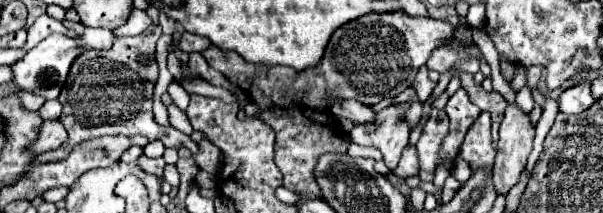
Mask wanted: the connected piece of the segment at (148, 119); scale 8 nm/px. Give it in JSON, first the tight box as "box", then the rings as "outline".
{"box":[36,24,198,164],"outline":[[[152,24],[150,28],[146,28],[142,34],[134,36],[134,38],[116,38],[116,44],[112,50],[104,50],[104,52],[82,52],[82,56],[76,58],[76,62],[72,64],[72,72],[60,92],[60,104],[64,106],[62,110],[62,124],[68,132],[68,140],[50,152],[44,152],[36,158],[36,164],[46,164],[46,162],[56,162],[56,160],[64,160],[64,156],[68,156],[68,152],[72,152],[72,148],[80,142],[80,140],[92,140],[92,138],[100,138],[100,136],[114,136],[114,134],[124,134],[124,136],[132,136],[132,134],[140,134],[146,136],[150,142],[152,140],[160,140],[166,148],[188,148],[192,154],[198,154],[198,146],[196,142],[190,140],[190,136],[182,134],[176,128],[170,126],[160,126],[154,120],[152,114],[152,98],[154,98],[154,86],[158,80],[158,64],[156,60],[152,60],[152,64],[136,64],[136,52],[154,52],[156,50],[156,42],[162,36],[162,30],[158,24]]]}

